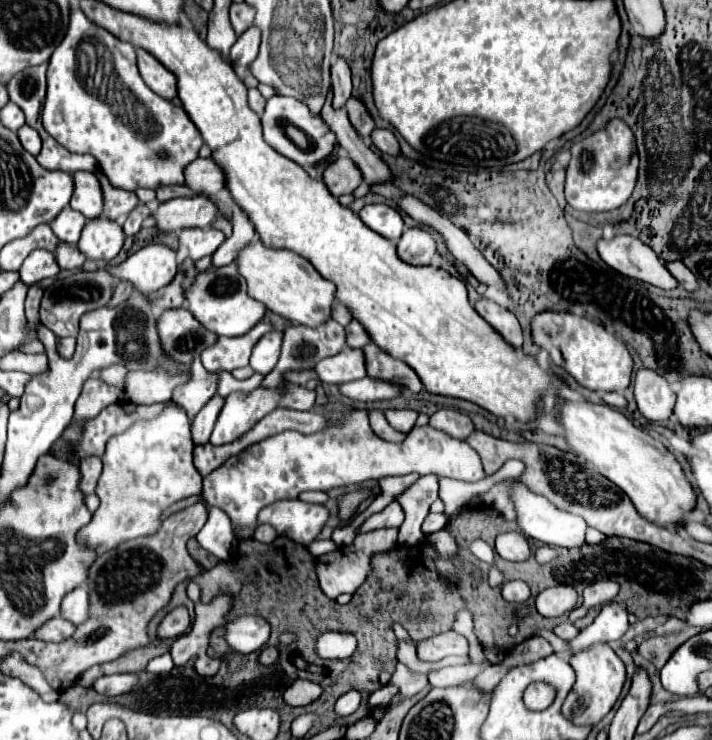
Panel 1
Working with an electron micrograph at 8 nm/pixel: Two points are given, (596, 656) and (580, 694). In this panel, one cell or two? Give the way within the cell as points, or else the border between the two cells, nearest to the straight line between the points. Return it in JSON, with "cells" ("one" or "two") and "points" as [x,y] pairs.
{"cells":"one","points":[[588,675]]}

